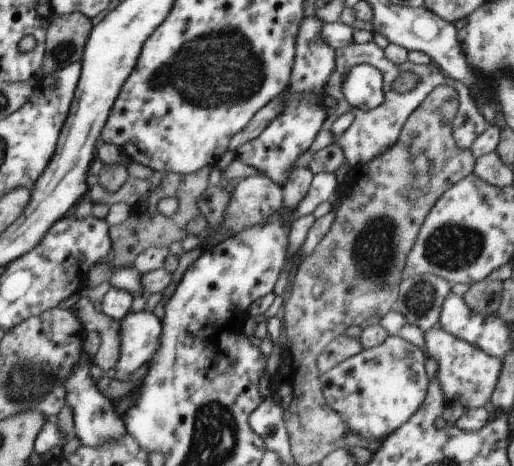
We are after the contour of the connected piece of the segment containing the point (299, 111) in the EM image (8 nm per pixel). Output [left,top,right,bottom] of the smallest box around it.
[234,16,336,187]

